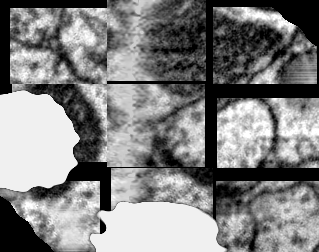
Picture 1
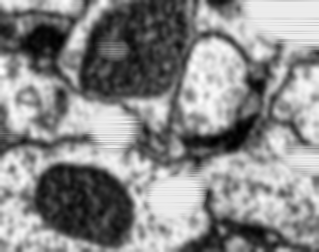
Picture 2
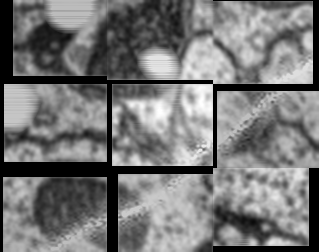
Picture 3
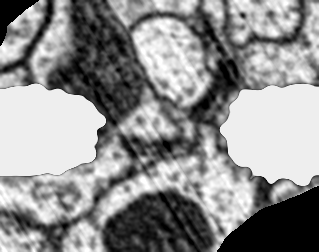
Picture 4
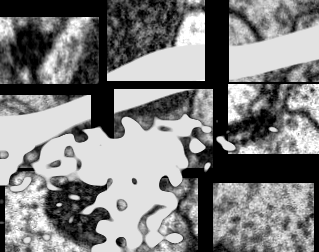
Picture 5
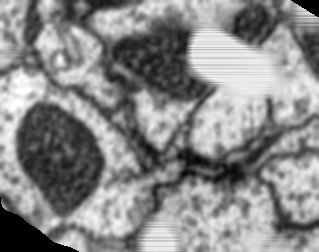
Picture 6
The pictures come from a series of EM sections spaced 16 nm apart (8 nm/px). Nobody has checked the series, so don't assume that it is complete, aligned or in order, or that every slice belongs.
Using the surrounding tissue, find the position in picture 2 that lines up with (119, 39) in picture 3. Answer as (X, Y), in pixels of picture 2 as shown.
(124, 40)

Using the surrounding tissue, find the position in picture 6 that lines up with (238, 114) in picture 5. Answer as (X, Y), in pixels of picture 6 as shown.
(215, 153)

